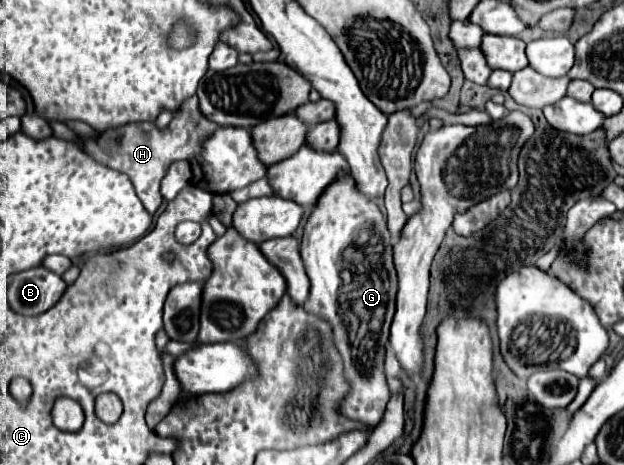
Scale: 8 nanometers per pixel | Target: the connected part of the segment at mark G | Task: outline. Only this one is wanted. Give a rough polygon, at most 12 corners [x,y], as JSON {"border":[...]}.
{"border":[[351,176],[311,212],[303,308],[329,324],[349,392],[379,424],[397,276],[385,216]]}

